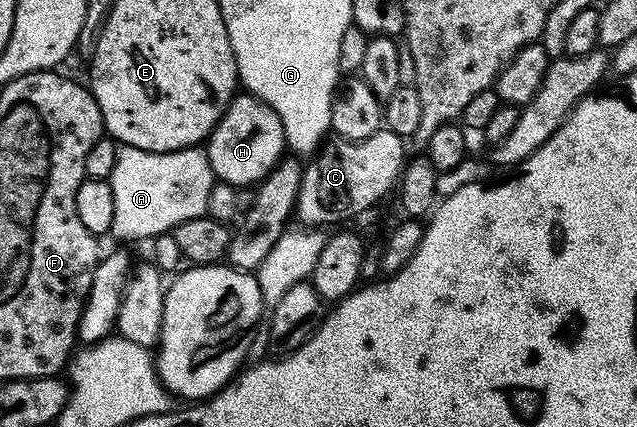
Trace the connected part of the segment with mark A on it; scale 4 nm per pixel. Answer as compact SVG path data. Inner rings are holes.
M132 146L118 151L109 179L113 188L114 216L110 235L119 240L148 240L170 233L176 225L206 215L210 192L215 183L211 161L202 147L175 150L172 153L149 153Z

